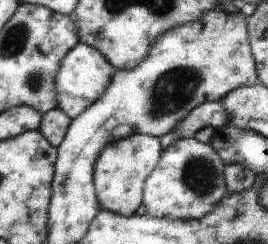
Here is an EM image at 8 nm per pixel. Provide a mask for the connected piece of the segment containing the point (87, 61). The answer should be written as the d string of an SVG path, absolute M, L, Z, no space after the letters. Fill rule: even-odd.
M79 42L72 51L66 54L62 60L62 66L56 76L56 86L58 86L58 108L68 113L70 118L80 116L86 108L90 108L94 103L106 94L112 78L116 74L116 69L102 52L92 48L88 44Z

